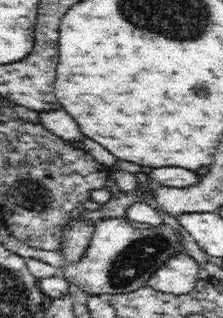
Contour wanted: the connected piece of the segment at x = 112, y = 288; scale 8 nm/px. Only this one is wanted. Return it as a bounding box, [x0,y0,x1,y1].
[58,217,185,296]

